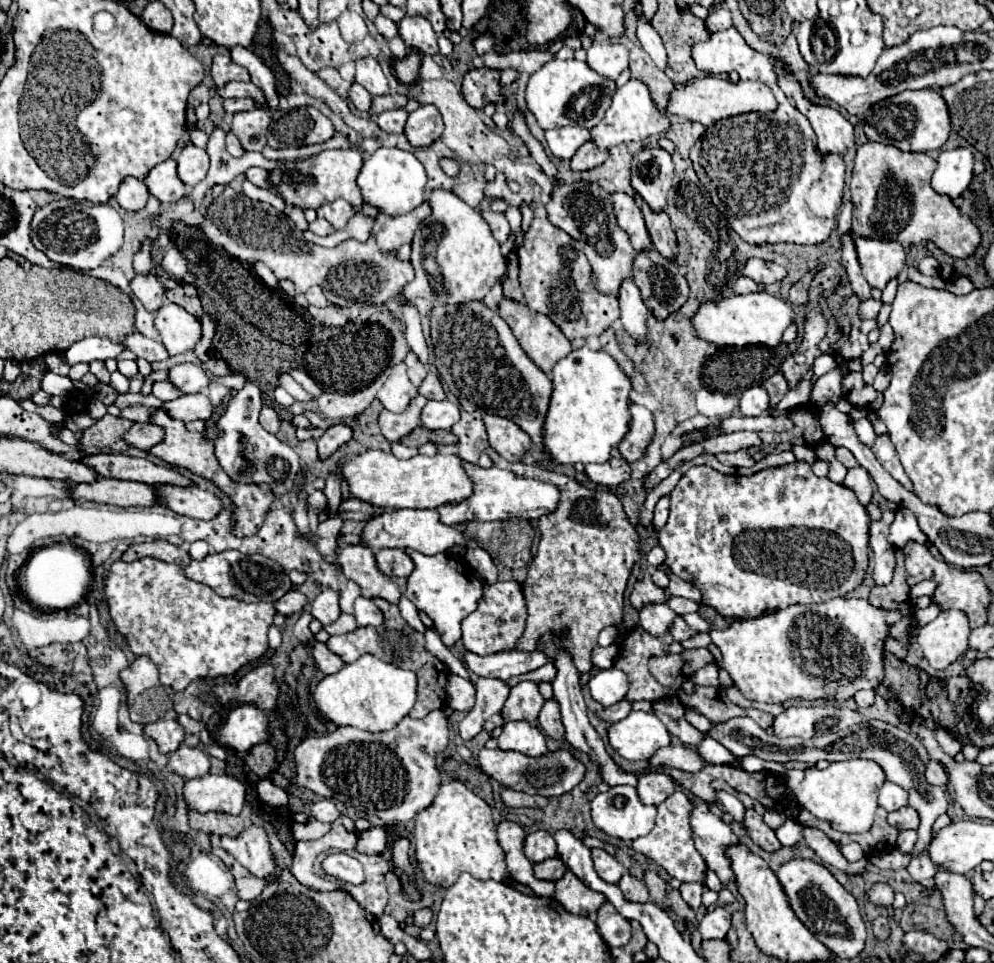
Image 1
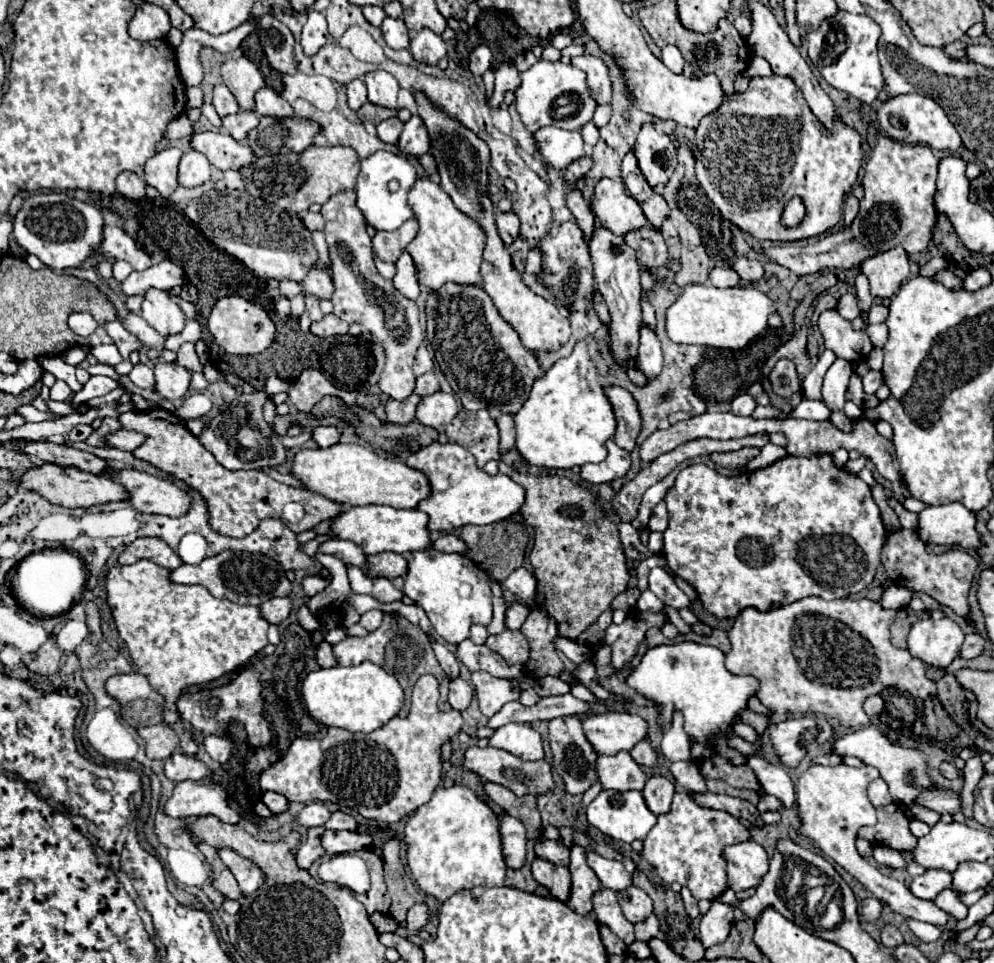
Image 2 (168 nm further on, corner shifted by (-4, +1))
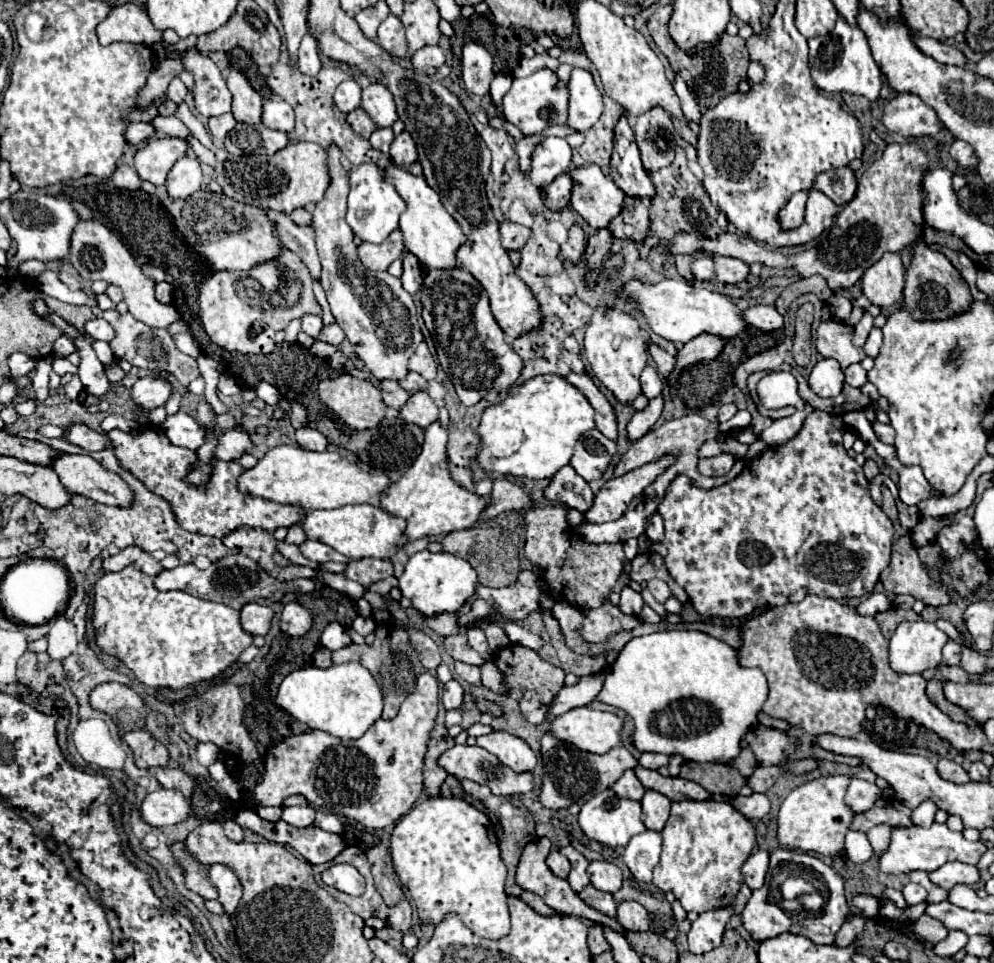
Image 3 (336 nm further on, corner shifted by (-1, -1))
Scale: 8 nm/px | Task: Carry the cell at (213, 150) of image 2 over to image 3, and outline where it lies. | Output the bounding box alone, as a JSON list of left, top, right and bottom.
[150,116,190,138]

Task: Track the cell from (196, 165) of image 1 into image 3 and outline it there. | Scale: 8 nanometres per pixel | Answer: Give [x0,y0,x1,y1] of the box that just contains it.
[166,158,202,198]

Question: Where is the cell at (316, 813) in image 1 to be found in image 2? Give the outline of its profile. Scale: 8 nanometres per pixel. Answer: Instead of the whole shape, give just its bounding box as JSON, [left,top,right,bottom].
[297,802,331,828]

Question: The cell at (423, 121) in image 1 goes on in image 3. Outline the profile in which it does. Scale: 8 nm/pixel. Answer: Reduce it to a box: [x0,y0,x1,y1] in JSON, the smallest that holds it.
[390,132,418,168]

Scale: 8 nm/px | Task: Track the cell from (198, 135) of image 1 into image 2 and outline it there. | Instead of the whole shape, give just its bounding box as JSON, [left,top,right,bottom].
[167,114,195,138]

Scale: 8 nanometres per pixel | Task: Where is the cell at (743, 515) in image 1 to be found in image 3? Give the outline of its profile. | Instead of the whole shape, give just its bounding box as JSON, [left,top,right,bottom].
[658,410,892,618]

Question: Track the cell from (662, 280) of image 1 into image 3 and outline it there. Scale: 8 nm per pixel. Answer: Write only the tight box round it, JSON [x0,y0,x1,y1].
[608,198,650,242]

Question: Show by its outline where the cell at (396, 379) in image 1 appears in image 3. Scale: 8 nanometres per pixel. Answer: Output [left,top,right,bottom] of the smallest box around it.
[312,146,424,380]

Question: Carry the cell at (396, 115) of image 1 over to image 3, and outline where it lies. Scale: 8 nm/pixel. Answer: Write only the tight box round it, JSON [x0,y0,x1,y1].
[368,128,394,154]

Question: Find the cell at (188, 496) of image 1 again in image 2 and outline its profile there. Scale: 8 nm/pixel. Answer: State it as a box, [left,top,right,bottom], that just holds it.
[107,468,193,516]

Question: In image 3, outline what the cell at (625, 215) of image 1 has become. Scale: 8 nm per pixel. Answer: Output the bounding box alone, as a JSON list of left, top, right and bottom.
[566,164,626,228]

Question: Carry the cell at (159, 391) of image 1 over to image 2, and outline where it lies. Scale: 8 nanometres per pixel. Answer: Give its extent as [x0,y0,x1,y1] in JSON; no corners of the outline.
[129,362,155,390]

